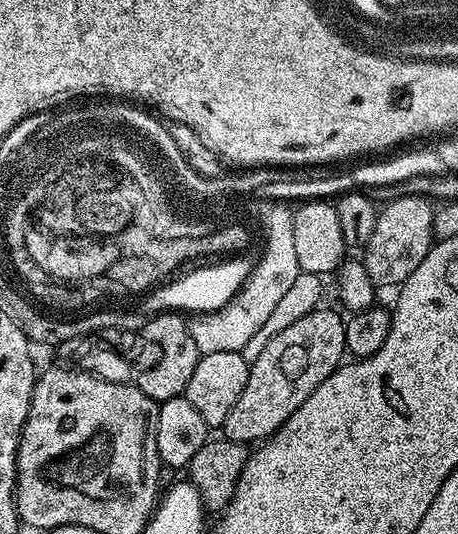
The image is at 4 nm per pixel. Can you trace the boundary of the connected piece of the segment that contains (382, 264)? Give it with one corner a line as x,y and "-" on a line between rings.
408,196
390,200
378,211
375,230
363,249
363,263
374,285
389,288
392,284
404,284
407,278
411,278
415,266
427,258
435,243
433,210
434,205
425,197

